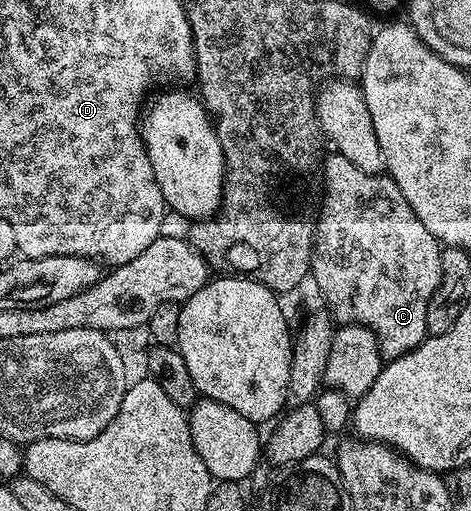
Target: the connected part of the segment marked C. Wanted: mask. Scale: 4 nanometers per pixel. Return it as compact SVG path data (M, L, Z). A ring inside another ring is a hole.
M332 154L322 165L322 203L316 221L316 246L312 250L311 279L316 279L331 315L341 325L364 324L380 339L385 357L414 350L429 335L428 307L442 282L440 241L422 226L391 176L358 170L350 158Z

